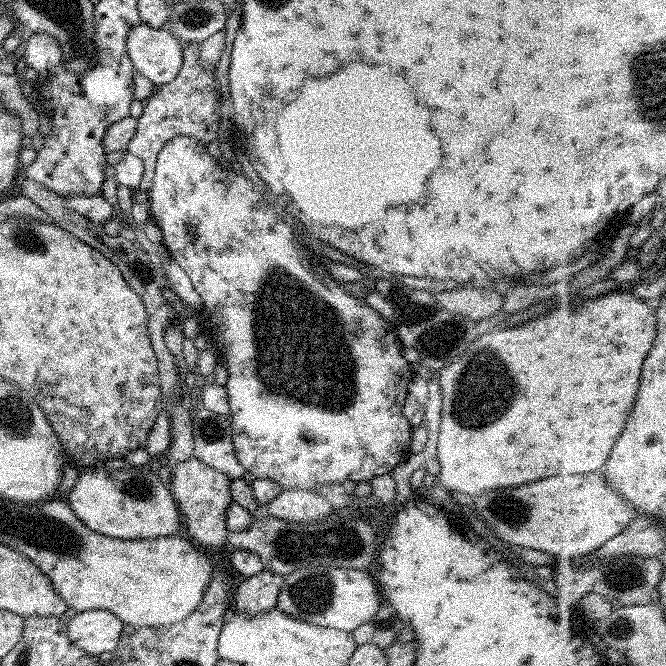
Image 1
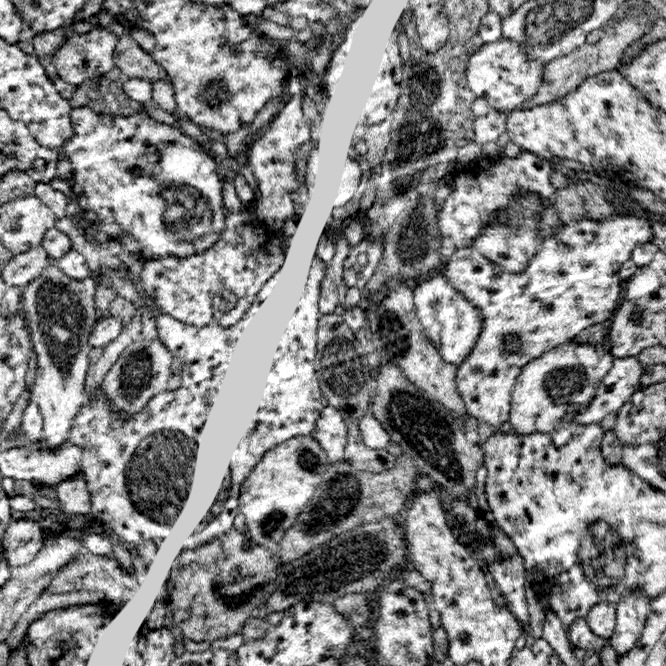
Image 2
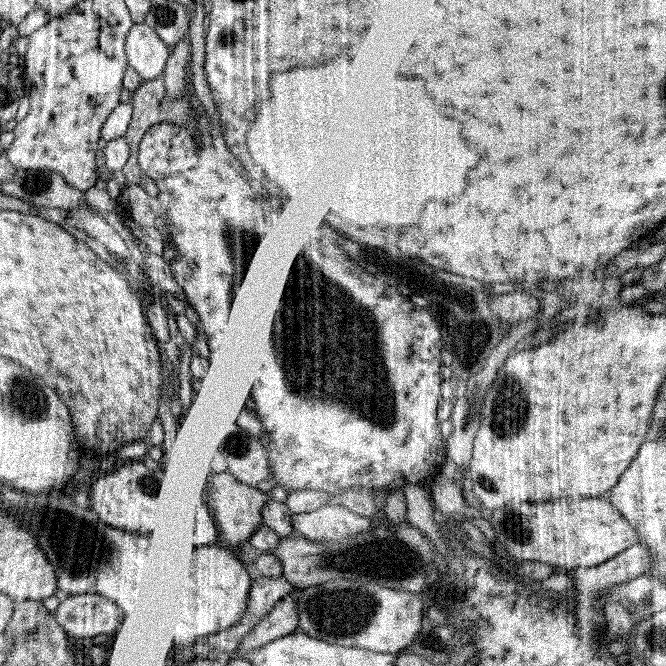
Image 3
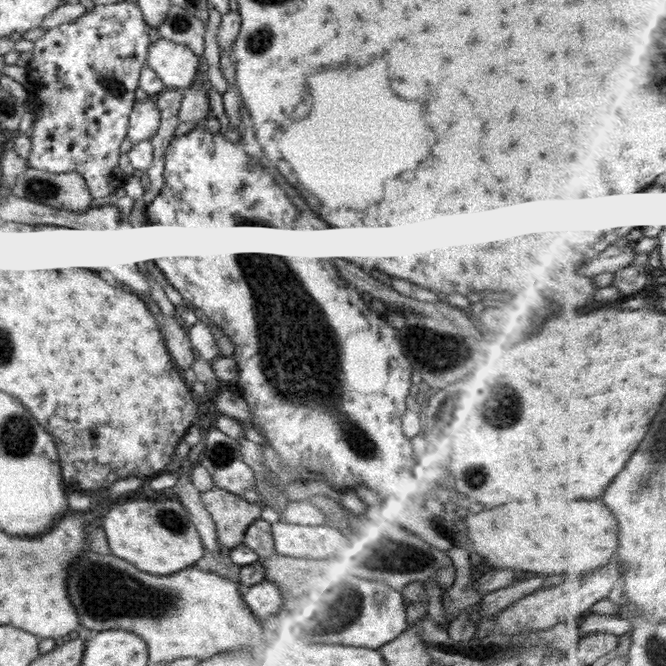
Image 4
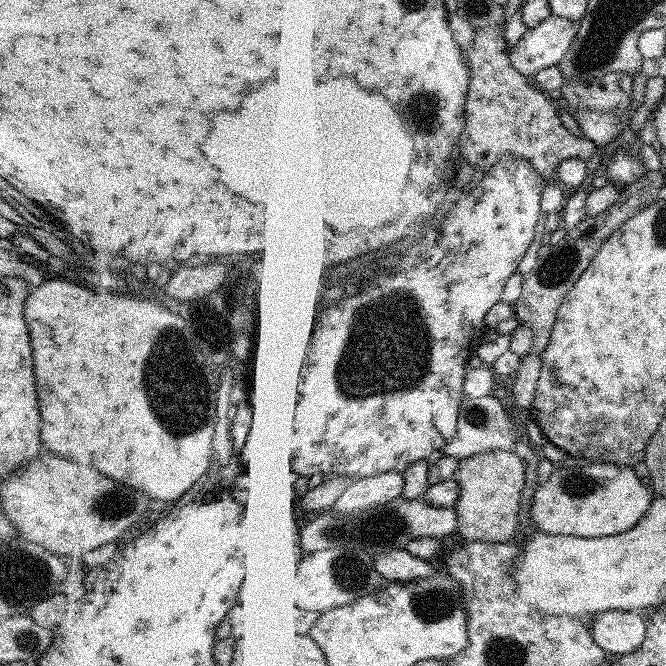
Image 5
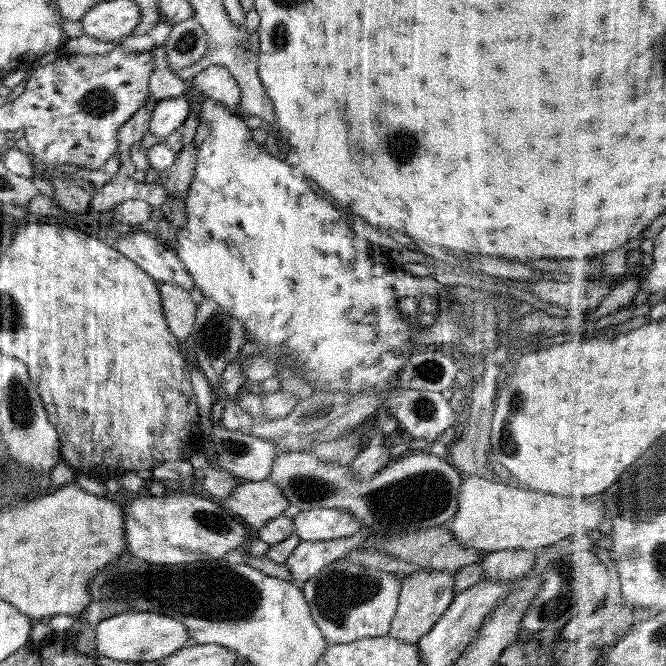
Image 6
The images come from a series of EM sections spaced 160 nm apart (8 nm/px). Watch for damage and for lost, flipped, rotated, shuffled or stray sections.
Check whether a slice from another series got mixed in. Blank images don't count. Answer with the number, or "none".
2

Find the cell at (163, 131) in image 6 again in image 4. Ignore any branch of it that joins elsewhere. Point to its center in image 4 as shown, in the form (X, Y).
(144, 120)

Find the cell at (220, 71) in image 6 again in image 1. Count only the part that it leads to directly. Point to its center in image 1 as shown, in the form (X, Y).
(157, 55)

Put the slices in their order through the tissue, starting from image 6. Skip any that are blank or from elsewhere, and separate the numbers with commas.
6, 4, 3, 1, 5

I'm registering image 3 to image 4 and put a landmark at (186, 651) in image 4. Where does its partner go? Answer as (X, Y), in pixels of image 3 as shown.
(213, 634)

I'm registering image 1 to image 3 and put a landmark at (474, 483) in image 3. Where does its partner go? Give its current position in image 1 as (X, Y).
(450, 471)

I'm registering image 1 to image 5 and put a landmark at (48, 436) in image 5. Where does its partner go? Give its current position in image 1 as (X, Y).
(605, 448)

